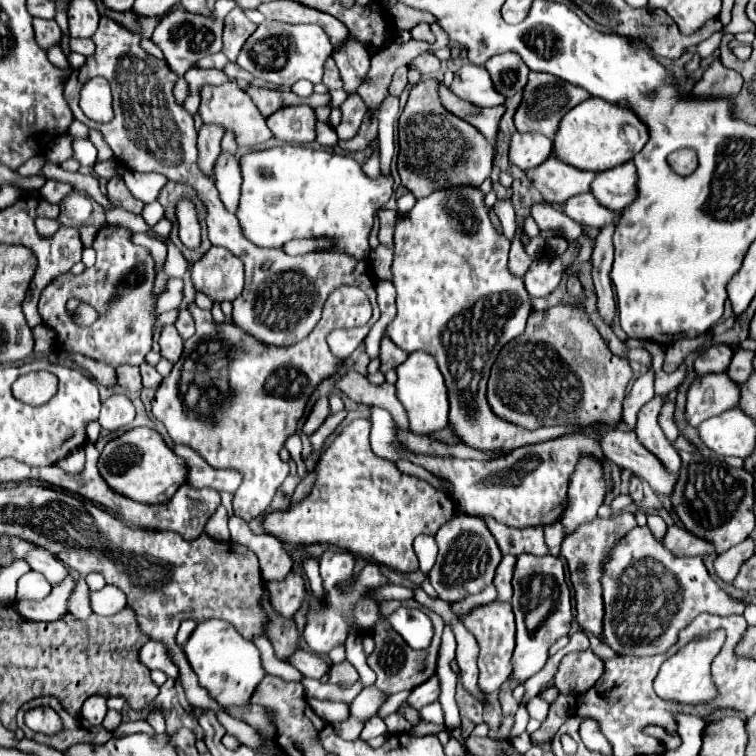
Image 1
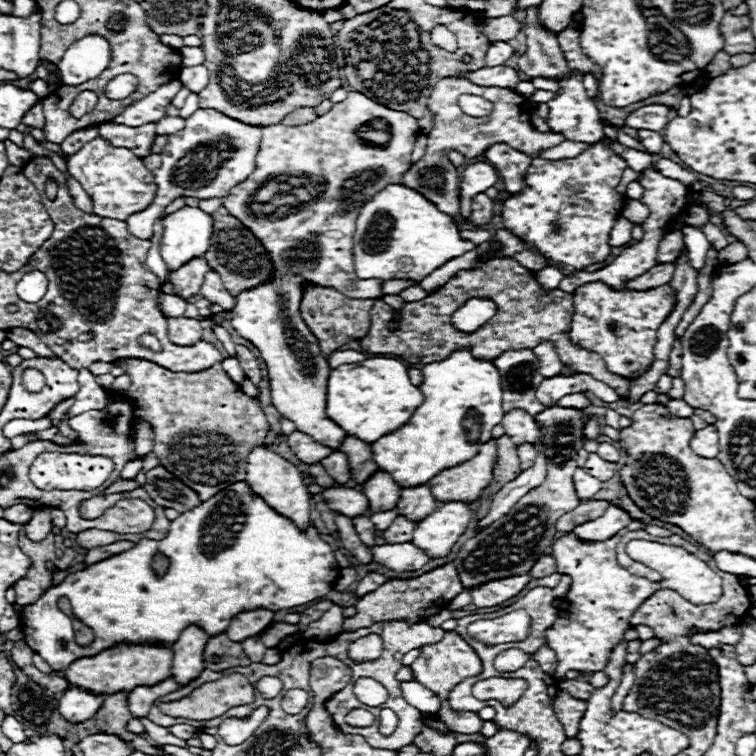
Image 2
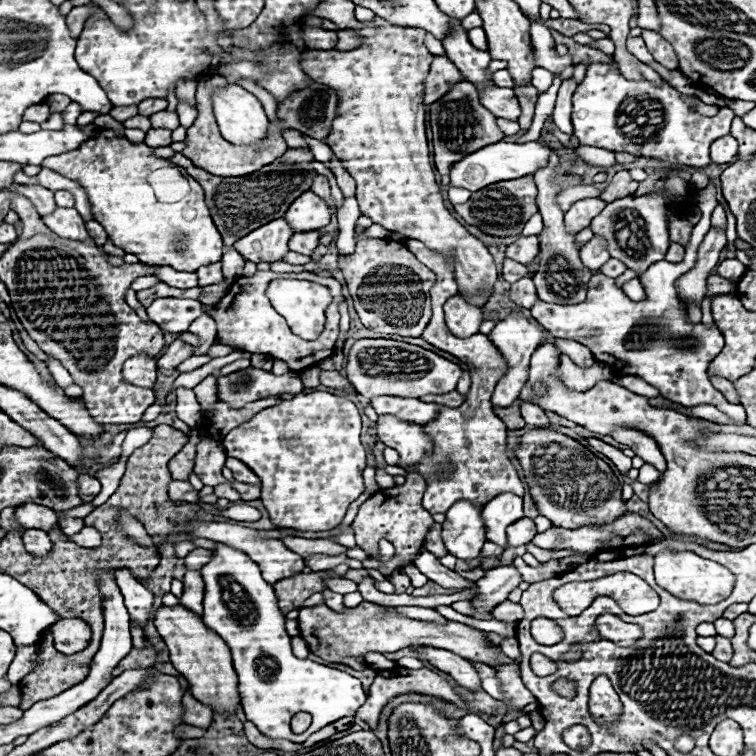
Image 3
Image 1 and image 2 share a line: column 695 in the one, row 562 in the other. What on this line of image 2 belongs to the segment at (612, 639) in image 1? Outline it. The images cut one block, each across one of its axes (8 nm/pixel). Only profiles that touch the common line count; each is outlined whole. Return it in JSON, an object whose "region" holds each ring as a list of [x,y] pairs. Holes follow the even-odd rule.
{"region":[[[634,520],[604,542],[586,542],[572,532],[554,540],[552,556],[558,562],[558,572],[572,578],[572,586],[558,608],[558,620],[546,630],[546,644],[556,652],[558,658],[554,672],[556,680],[564,678],[568,670],[604,670],[612,650],[616,648],[616,642],[624,640],[624,632],[630,628],[630,616],[640,604],[640,590],[644,590],[644,600],[646,596],[652,596],[652,590],[658,590],[656,582],[630,574],[626,568],[618,566],[616,560],[616,546],[620,538],[638,528],[644,528],[644,524]]]}

